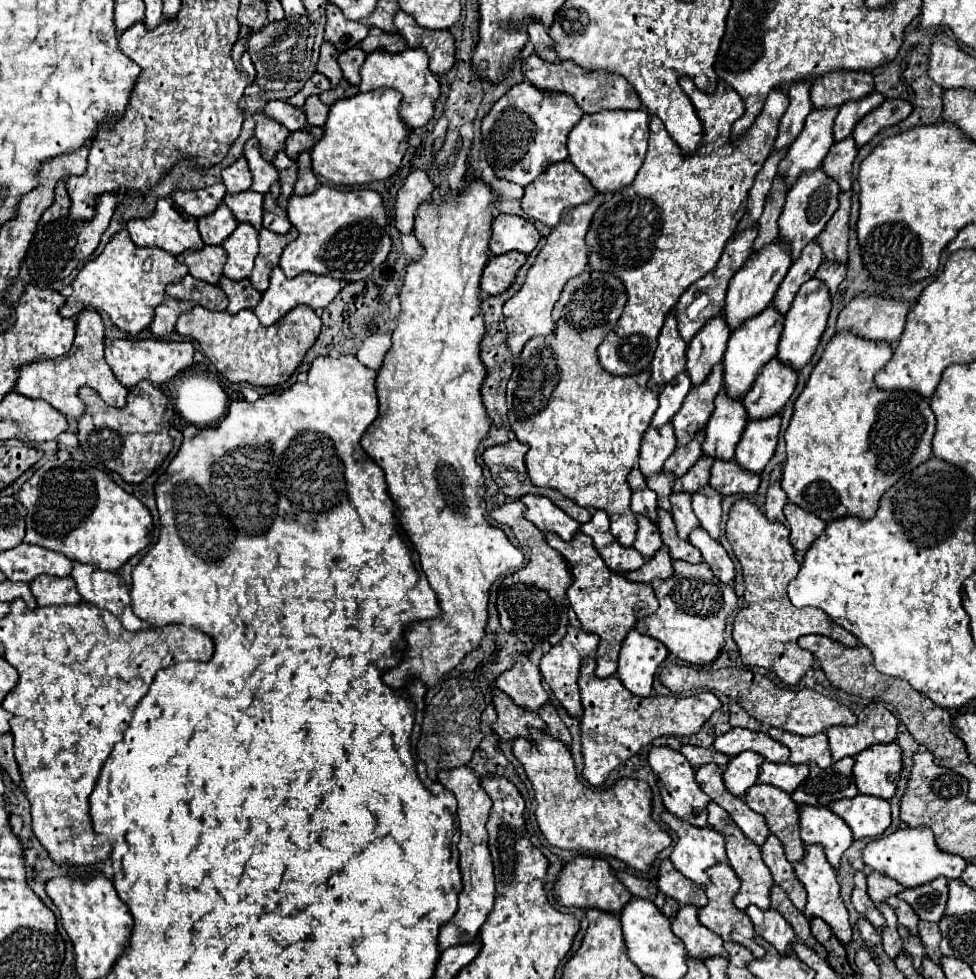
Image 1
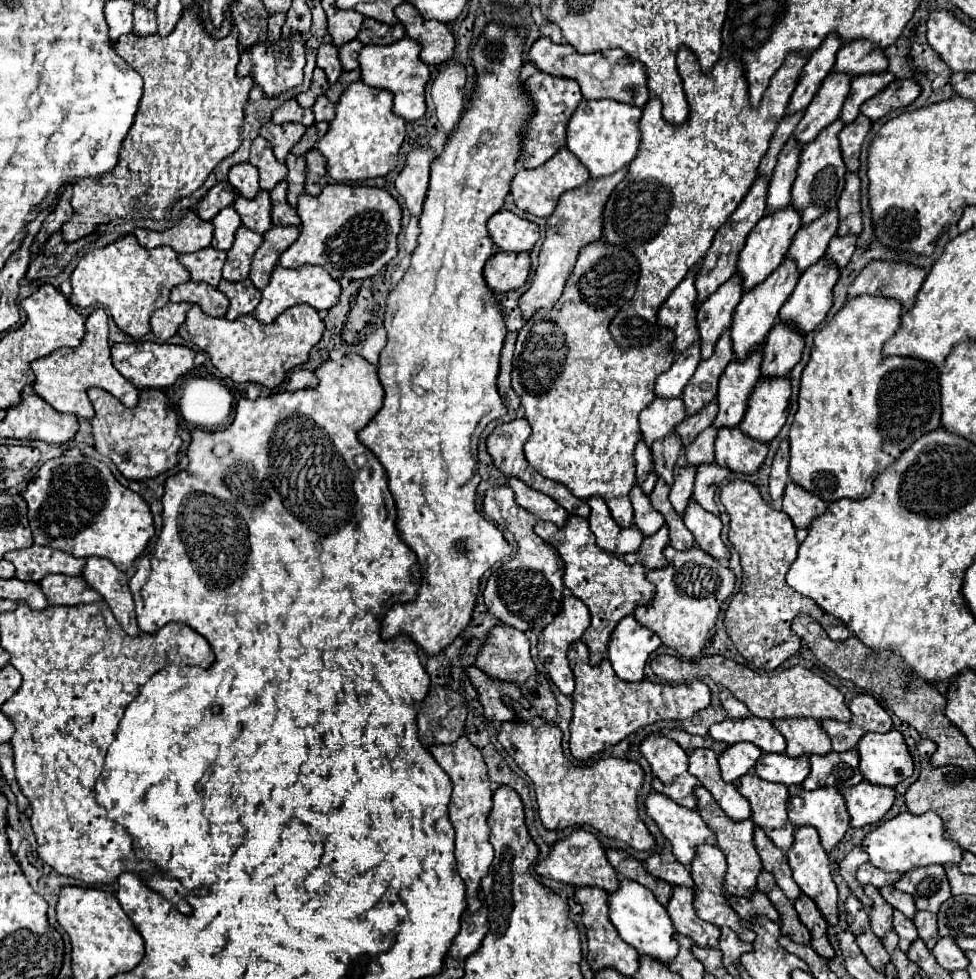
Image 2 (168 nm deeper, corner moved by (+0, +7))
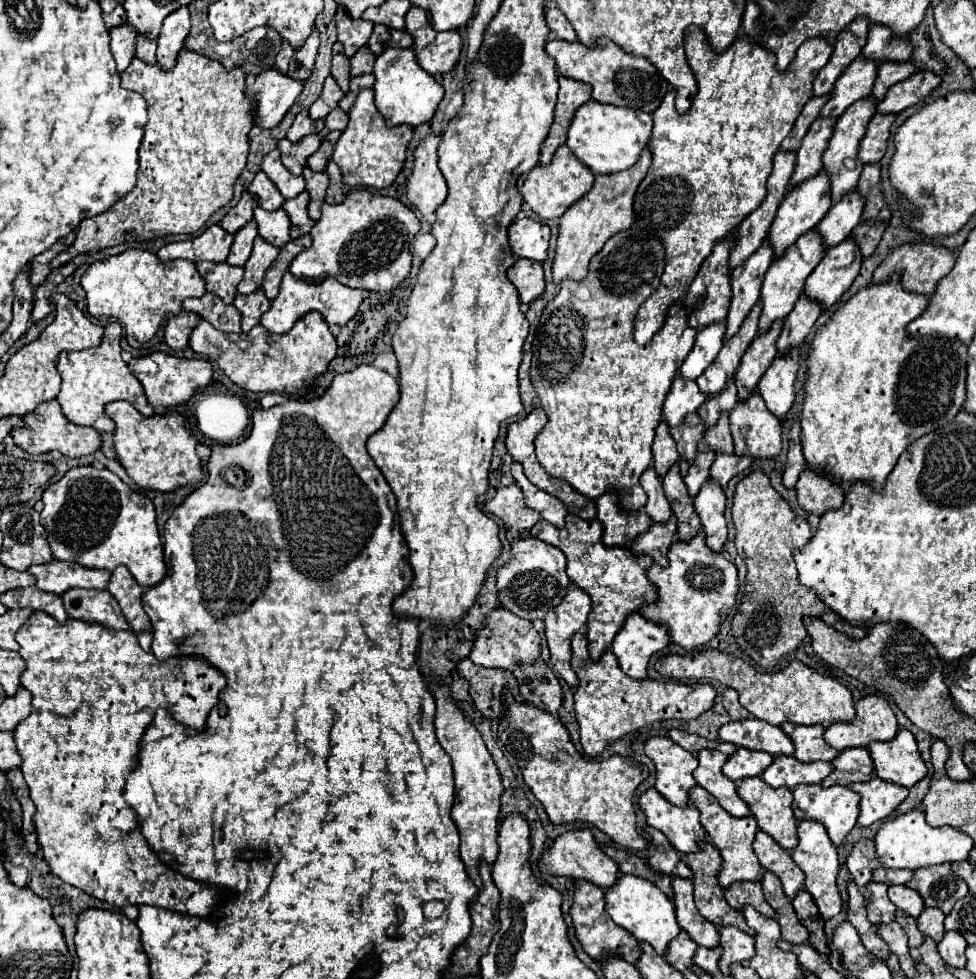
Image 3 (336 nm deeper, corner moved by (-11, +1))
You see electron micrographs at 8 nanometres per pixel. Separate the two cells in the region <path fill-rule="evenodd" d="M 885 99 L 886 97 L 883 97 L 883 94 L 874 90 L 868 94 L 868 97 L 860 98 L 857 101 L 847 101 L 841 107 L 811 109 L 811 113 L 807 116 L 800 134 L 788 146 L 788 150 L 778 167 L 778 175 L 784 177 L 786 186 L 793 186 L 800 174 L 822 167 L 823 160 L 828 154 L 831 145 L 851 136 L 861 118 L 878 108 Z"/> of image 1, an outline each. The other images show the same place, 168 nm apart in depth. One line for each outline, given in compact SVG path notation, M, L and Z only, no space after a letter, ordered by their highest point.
M874 90L868 97L857 101L847 101L839 107L839 113L834 121L834 140L839 142L852 135L855 126L865 114L878 108L886 97Z
M839 107L811 109L794 142L788 146L778 167L788 187L793 186L800 174L822 167L823 160L834 144L834 121Z

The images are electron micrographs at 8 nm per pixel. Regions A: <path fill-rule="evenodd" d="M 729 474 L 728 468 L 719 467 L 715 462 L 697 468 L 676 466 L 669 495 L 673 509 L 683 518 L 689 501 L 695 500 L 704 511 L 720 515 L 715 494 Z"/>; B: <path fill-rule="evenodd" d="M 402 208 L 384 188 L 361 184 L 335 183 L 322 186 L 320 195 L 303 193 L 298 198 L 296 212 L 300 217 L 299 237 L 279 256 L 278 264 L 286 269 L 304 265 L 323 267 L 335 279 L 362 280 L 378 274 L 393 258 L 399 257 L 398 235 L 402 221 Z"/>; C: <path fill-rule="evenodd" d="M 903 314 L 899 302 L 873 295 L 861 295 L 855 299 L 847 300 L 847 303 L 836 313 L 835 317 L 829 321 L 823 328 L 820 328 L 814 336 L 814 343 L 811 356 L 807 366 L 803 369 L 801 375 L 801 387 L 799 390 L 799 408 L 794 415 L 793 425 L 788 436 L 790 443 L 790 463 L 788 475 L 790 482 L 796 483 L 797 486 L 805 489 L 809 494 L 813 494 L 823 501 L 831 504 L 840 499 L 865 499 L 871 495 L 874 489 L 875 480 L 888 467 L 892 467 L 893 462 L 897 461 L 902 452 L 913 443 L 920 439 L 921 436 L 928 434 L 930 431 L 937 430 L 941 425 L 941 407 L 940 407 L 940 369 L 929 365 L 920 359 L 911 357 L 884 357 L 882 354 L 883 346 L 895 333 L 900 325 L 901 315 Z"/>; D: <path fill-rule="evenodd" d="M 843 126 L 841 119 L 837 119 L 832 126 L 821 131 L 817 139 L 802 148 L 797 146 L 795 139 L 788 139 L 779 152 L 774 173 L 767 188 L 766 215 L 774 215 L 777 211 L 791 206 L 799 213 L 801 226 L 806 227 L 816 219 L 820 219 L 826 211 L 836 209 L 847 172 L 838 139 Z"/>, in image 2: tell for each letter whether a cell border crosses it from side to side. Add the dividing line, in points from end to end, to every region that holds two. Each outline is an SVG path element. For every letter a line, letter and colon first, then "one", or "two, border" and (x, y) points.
A: two, border (696, 468), (693, 484), (692, 499)
B: one
C: one
D: two, border (801, 148), (794, 181), (790, 190), (790, 205)

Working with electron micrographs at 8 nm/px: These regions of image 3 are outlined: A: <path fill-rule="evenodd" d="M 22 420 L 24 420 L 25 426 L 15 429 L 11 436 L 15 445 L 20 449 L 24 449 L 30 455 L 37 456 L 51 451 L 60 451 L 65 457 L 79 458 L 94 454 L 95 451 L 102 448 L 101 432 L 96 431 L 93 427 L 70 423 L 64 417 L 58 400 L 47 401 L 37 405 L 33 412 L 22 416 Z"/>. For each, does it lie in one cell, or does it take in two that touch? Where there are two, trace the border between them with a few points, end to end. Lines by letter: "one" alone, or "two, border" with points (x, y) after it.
A: one

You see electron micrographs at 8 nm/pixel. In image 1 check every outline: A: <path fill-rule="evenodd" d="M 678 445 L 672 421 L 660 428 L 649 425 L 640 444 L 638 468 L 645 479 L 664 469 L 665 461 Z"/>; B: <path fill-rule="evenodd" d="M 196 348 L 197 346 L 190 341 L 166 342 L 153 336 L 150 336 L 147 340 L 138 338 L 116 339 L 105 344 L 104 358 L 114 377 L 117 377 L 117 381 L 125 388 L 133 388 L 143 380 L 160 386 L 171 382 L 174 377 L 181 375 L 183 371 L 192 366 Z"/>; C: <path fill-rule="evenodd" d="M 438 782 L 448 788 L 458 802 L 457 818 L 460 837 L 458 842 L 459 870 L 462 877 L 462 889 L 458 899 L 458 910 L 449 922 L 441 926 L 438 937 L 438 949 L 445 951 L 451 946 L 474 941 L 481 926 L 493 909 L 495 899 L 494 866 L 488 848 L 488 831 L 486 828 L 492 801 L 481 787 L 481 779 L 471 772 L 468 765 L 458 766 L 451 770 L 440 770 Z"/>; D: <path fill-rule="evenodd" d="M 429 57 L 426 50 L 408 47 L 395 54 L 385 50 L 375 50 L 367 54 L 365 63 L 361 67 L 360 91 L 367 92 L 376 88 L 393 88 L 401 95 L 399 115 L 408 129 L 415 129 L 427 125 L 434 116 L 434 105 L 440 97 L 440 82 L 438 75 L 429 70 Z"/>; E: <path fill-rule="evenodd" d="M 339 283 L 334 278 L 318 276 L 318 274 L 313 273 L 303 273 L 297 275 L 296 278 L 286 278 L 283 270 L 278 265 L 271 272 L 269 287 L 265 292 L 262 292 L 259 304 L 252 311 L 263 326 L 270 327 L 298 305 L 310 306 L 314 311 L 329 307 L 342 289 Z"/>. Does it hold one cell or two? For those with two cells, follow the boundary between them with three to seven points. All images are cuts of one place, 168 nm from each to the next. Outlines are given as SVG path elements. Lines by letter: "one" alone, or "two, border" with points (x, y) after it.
A: one
B: one
C: one
D: one
E: one

